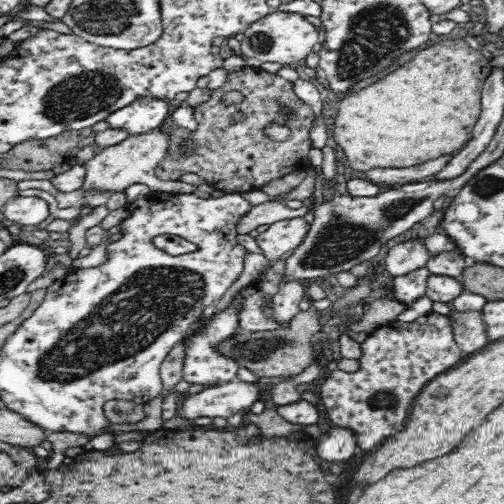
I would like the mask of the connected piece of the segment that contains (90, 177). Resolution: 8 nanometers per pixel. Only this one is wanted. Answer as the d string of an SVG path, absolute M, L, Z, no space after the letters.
M158 128L142 134L142 136L128 136L124 142L101 150L90 160L82 162L86 168L86 176L83 178L81 189L84 192L124 192L126 188L135 184L146 184L150 191L159 193L188 194L193 193L199 187L184 183L180 180L162 180L156 177L156 166L164 158L168 148L167 136L159 133Z

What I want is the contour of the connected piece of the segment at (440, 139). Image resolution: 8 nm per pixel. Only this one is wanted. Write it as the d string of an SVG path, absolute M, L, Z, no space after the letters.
M463 39L444 40L418 49L406 64L394 72L360 88L358 92L350 91L340 97L338 115L333 118L332 138L345 154L347 170L362 173L380 166L418 166L422 162L436 160L442 154L460 150L472 138L474 124L480 116L480 92L492 69L490 60Z

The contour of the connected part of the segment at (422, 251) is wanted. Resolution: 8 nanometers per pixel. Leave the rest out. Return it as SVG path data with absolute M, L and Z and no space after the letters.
M416 237L394 244L386 254L385 265L393 276L398 276L424 267L430 257L426 237Z

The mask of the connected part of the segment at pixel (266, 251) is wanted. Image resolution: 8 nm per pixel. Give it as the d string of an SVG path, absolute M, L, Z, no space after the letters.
M304 217L282 220L260 233L256 243L262 249L262 254L274 262L291 254L294 248L304 242L309 226Z

